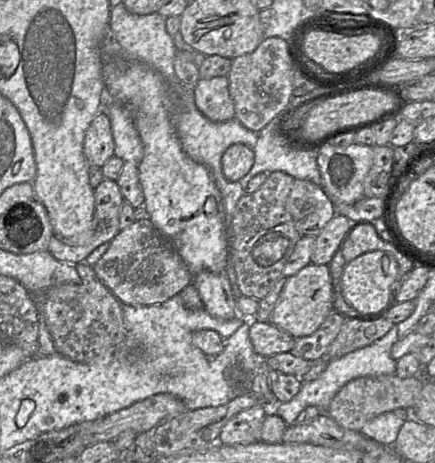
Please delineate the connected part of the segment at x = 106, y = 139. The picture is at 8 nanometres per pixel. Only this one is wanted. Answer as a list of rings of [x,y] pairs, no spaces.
[[[100,111],[86,130],[84,155],[90,166],[101,168],[114,156],[114,140],[110,119]]]

